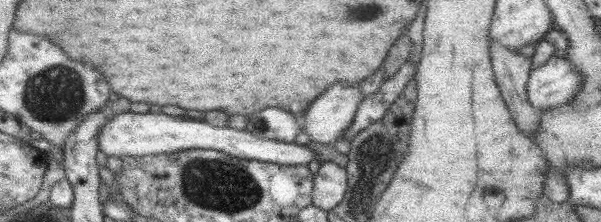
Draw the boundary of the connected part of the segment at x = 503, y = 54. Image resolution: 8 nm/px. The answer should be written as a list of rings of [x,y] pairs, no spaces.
[[[489,39],[489,47],[491,51],[489,56],[491,59],[491,68],[493,71],[494,81],[498,86],[500,97],[506,104],[508,113],[512,118],[513,124],[520,130],[520,134],[528,137],[532,136],[538,129],[541,110],[531,106],[526,97],[526,84],[530,75],[531,60],[522,57],[514,50],[509,50],[496,40]]]

